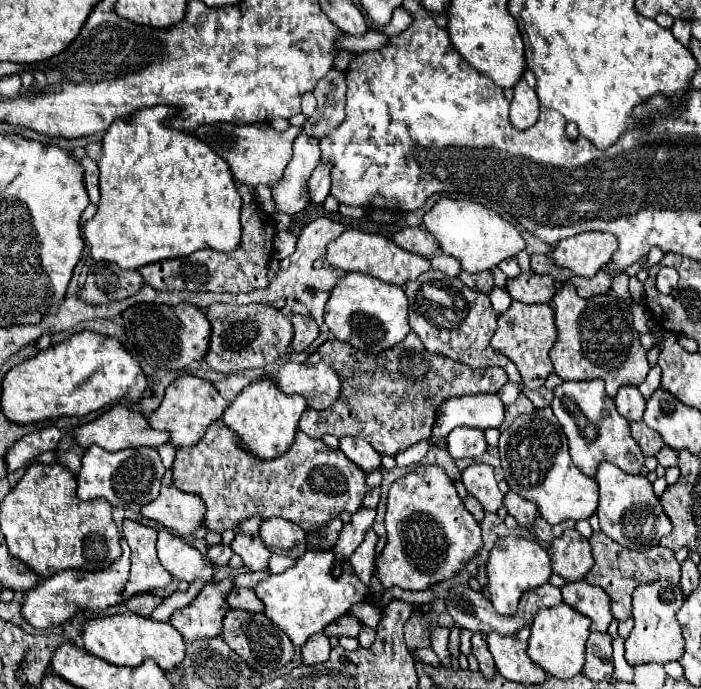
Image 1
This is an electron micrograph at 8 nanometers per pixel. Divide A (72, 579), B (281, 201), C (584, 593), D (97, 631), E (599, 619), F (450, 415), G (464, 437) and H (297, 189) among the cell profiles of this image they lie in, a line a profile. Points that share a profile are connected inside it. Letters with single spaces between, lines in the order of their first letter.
A
B H
C E
D
F
G

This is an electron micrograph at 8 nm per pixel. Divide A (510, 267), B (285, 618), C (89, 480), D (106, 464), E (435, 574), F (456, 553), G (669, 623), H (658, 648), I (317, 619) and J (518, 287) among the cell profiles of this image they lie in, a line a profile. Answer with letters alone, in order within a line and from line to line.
A
B I
C D
E F
G H
J

